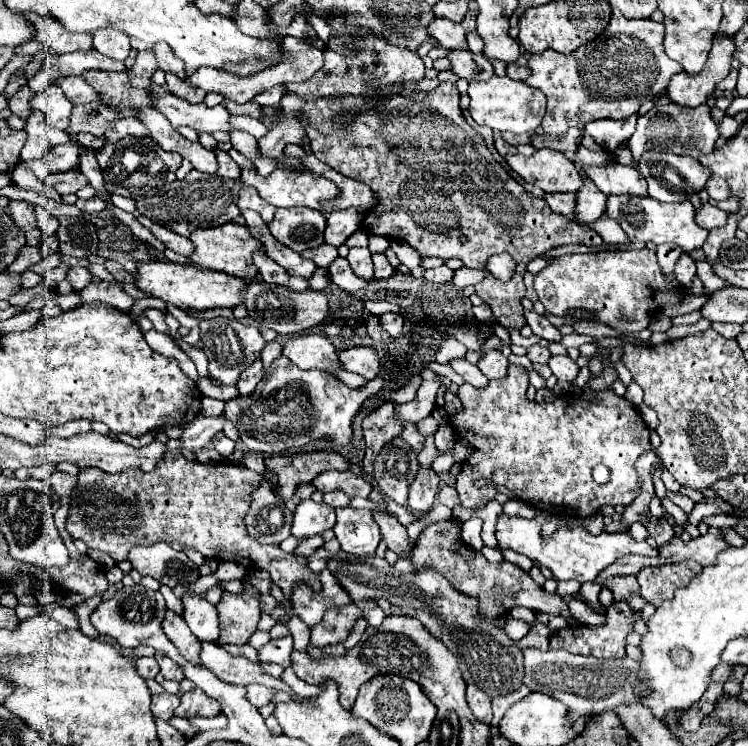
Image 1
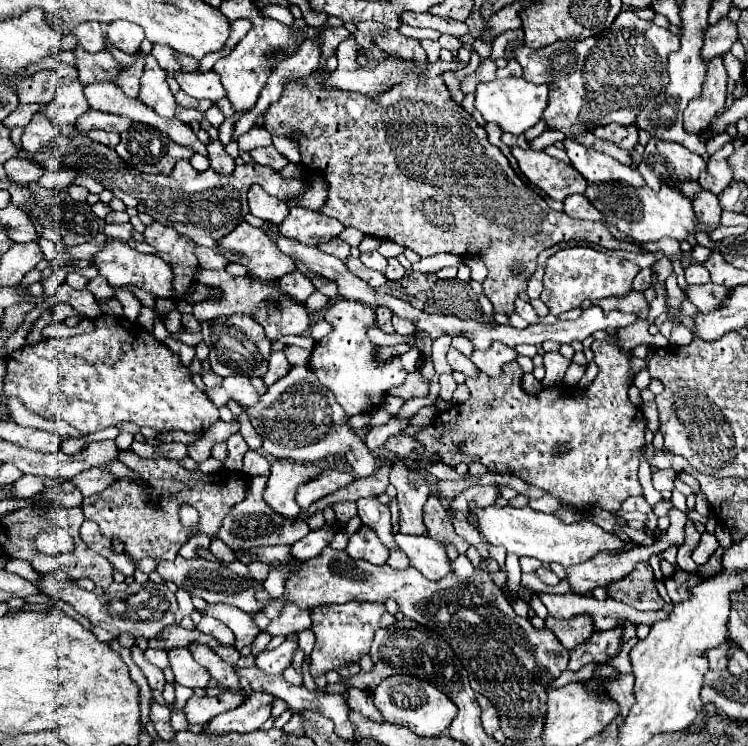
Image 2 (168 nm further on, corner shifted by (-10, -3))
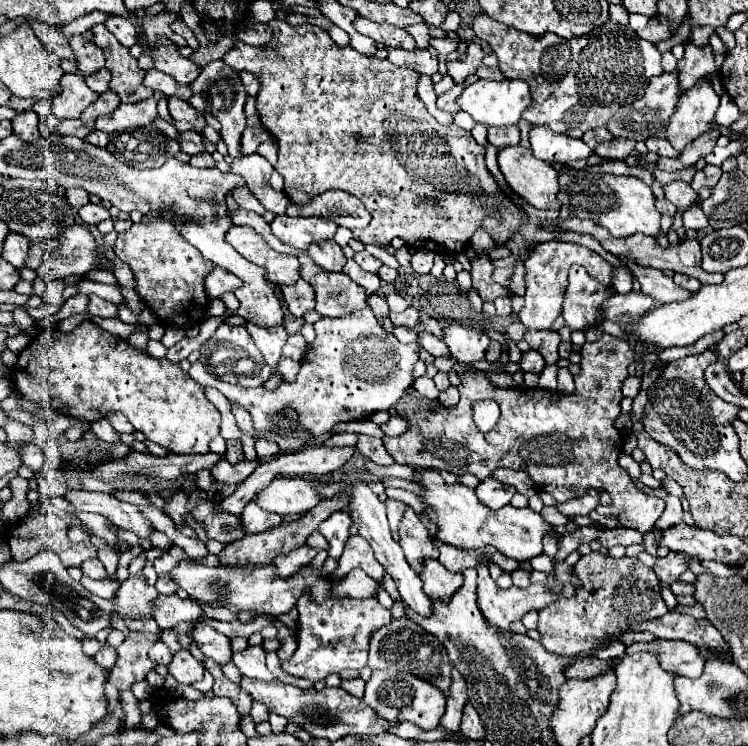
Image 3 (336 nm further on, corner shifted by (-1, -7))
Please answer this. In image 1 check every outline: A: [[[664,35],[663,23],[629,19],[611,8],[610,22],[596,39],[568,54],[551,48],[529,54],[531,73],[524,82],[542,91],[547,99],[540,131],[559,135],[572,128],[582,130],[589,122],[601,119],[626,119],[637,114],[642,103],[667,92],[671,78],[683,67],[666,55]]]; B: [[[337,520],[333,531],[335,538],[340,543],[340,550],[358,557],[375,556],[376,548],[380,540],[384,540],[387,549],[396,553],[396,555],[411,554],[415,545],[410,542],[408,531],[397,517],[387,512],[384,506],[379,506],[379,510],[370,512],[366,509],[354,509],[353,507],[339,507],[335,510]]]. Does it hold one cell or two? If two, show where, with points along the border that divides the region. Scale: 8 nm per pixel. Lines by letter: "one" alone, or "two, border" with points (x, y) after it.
A: one
B: two, border (373, 513), (373, 518), (383, 538)

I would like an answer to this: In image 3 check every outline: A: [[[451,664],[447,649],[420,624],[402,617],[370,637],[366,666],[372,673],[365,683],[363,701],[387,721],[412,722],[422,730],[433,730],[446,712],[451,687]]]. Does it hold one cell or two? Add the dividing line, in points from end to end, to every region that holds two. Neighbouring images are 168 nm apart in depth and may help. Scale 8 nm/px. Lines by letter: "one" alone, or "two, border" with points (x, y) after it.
A: two, border (372, 671), (374, 669), (397, 669), (413, 673), (429, 681), (446, 697)

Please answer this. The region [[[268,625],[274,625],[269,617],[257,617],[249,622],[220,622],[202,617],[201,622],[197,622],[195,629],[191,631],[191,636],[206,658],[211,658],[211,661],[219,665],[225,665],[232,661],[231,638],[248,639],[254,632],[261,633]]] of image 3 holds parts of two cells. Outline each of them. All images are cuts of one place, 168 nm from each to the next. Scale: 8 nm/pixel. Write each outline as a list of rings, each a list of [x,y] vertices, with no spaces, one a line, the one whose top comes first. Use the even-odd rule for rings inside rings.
[[[202,617],[201,622],[213,627],[220,634],[228,636],[229,639],[235,637],[248,639],[254,632],[261,633],[264,627],[274,625],[274,622],[269,617],[257,617],[255,620],[249,620],[249,622],[239,622],[239,620],[220,622],[220,620]]]
[[[202,622],[196,623],[191,636],[206,658],[211,658],[211,661],[219,665],[232,661],[232,646],[228,636],[220,634],[213,627]]]

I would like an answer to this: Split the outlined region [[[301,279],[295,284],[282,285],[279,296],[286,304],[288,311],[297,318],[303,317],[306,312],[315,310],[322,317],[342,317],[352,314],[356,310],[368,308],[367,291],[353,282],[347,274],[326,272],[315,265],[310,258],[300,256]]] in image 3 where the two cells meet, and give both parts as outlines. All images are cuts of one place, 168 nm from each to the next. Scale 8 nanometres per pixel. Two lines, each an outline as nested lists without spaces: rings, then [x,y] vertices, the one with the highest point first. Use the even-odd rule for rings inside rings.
[[[305,255],[299,259],[302,263],[301,279],[309,282],[315,289],[314,310],[322,317],[342,317],[368,308],[367,291],[353,282],[347,274],[326,272]]]
[[[303,279],[295,284],[282,285],[279,296],[286,304],[288,311],[297,318],[301,318],[306,312],[314,310],[316,305],[315,289]]]

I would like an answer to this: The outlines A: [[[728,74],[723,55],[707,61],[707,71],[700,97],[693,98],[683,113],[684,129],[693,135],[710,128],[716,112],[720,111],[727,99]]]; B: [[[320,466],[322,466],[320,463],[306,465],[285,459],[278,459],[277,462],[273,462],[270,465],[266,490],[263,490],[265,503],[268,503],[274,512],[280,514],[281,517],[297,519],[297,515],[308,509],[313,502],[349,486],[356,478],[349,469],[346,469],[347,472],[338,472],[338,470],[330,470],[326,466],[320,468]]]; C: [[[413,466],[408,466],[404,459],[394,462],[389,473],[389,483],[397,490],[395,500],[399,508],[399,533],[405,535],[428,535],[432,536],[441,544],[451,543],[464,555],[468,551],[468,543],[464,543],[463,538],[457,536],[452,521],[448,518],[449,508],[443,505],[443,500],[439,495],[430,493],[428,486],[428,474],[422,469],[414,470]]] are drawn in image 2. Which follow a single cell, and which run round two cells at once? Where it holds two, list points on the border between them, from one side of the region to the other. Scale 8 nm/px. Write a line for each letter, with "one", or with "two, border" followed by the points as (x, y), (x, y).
A: one
B: two, border (326, 468), (321, 474), (309, 479), (296, 489), (295, 501), (301, 510)
C: two, border (430, 494), (422, 507), (422, 521), (427, 532)

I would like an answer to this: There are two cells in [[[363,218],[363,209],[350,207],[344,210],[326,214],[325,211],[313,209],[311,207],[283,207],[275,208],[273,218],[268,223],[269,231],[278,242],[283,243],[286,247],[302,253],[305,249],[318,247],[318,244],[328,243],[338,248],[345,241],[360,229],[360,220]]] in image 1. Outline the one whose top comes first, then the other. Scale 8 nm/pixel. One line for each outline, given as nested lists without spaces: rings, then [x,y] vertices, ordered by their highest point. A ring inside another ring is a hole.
[[[302,206],[275,208],[268,223],[273,237],[297,253],[324,243],[326,226],[325,211]]]
[[[355,207],[327,214],[325,243],[336,248],[343,245],[350,235],[360,229],[361,218],[363,218],[363,209]]]

